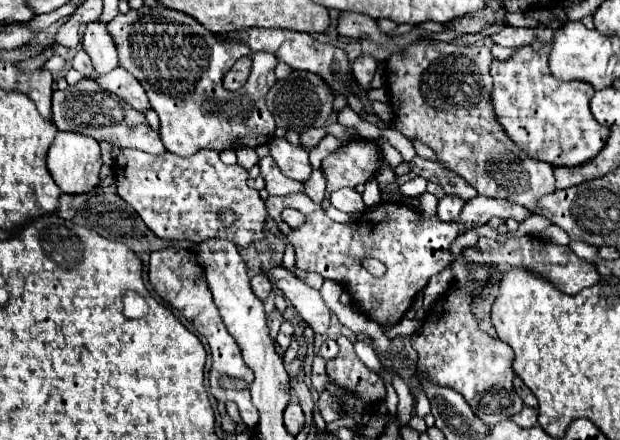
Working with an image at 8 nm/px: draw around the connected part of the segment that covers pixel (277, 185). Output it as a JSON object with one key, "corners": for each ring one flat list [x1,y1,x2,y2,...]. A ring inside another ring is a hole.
{"corners":[[266,156,260,160,260,174,264,176,266,180,266,190,270,194,280,194,280,196,286,196,286,194,294,194,294,192,304,192,304,184,292,180,292,178,286,178,278,164,274,162,272,156]]}

